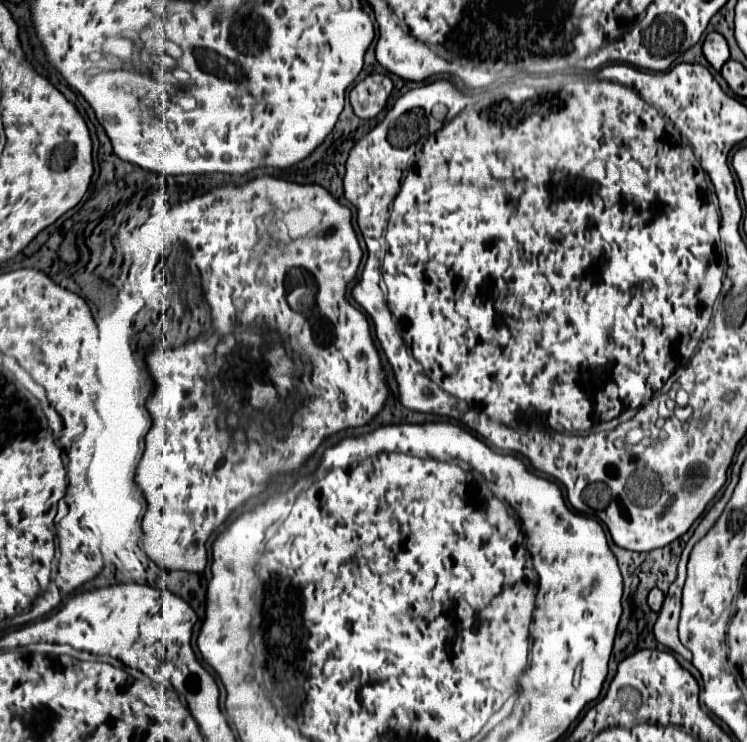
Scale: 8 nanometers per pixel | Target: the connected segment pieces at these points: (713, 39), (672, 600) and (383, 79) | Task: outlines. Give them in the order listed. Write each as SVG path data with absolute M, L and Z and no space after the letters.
M715 31L709 33L705 43L703 43L703 55L719 71L725 65L725 61L729 59L729 47L727 47L725 37L721 33L715 33Z
M689 547L683 551L681 555L681 561L679 561L679 575L677 579L671 583L669 587L669 593L665 595L665 601L663 601L663 607L659 611L659 617L657 617L657 623L653 627L655 631L655 639L669 647L671 651L679 653L683 659L687 661L692 660L691 651L687 651L687 647L683 647L683 643L679 643L679 635L677 635L677 621L680 618L681 611L681 589L683 589L683 583L685 583L685 563L687 563L687 555L689 555Z
M369 75L359 81L351 89L351 107L355 115L361 119L377 117L385 109L391 89L393 83L387 75Z

